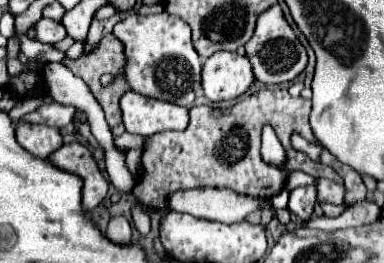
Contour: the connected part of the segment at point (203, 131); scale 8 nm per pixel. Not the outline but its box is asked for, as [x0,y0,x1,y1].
[134,88,342,210]

